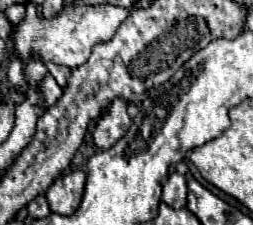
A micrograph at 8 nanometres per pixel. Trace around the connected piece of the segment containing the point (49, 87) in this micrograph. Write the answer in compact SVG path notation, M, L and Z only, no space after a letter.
M46 75L46 81L42 81L42 101L56 103L60 95L62 95L62 87L58 87L54 77Z

